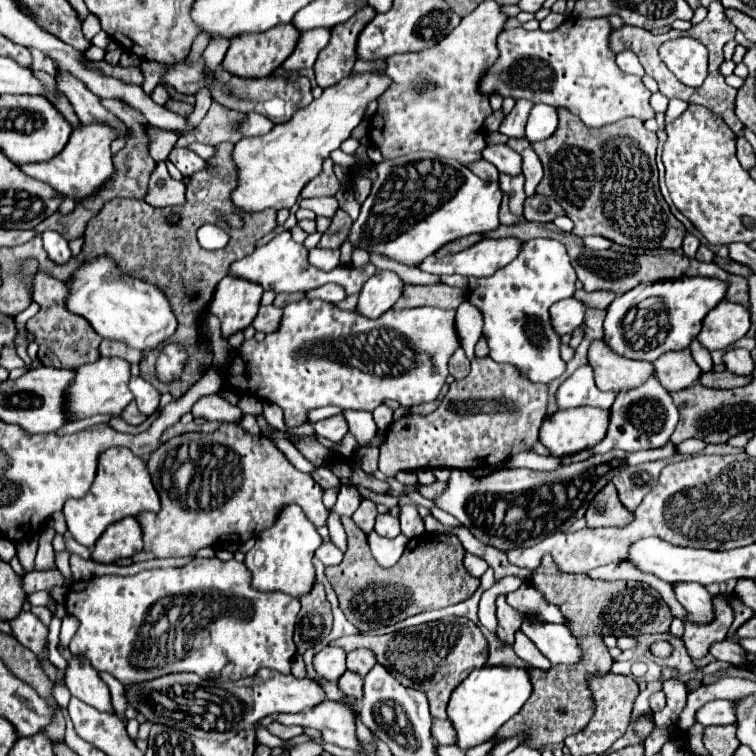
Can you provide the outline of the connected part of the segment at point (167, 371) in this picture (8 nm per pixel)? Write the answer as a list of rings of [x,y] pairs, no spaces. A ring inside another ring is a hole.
[[[166,345],[158,357],[158,377],[162,381],[172,381],[180,375],[182,367],[184,367],[184,361],[186,361],[186,353],[184,353],[184,347],[180,345]]]

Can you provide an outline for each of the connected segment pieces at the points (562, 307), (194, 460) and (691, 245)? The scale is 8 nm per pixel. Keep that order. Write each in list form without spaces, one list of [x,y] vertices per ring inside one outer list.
[[[568,297],[564,301],[558,301],[550,307],[552,325],[556,325],[556,331],[560,331],[560,335],[572,333],[584,321],[586,309],[588,309],[586,303],[578,301],[576,297]]]
[[[224,423],[214,433],[182,433],[172,437],[150,455],[148,471],[160,495],[162,509],[158,513],[142,513],[136,519],[142,527],[144,551],[152,551],[156,557],[194,555],[202,547],[228,541],[244,543],[272,527],[278,511],[288,503],[300,505],[316,527],[326,525],[328,519],[328,509],[322,505],[322,487],[308,473],[298,471],[268,437],[250,435],[236,423]]]
[[[686,233],[686,237],[684,237],[684,245],[682,245],[682,253],[684,253],[688,259],[694,259],[698,247],[700,247],[700,241],[698,241],[692,233]]]

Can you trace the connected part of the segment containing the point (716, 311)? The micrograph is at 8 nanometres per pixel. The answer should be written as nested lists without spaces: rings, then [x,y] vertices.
[[[720,301],[702,321],[696,341],[708,349],[726,349],[744,337],[750,329],[750,315],[744,307],[730,301]]]

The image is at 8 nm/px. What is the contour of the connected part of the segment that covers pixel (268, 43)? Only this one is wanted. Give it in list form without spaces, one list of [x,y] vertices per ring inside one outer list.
[[[288,23],[284,27],[272,27],[272,31],[264,31],[260,35],[246,35],[244,39],[236,39],[230,43],[230,49],[222,61],[222,69],[236,77],[268,77],[274,69],[278,69],[294,51],[298,41],[298,31]]]

